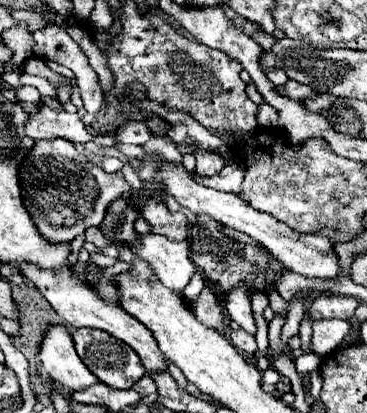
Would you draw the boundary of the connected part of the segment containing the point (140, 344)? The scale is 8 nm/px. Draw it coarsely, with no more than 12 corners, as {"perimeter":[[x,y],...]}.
{"perimeter":[[21,264],[71,326],[99,328],[129,344],[145,370],[165,372],[153,332],[101,300],[71,270]]}

